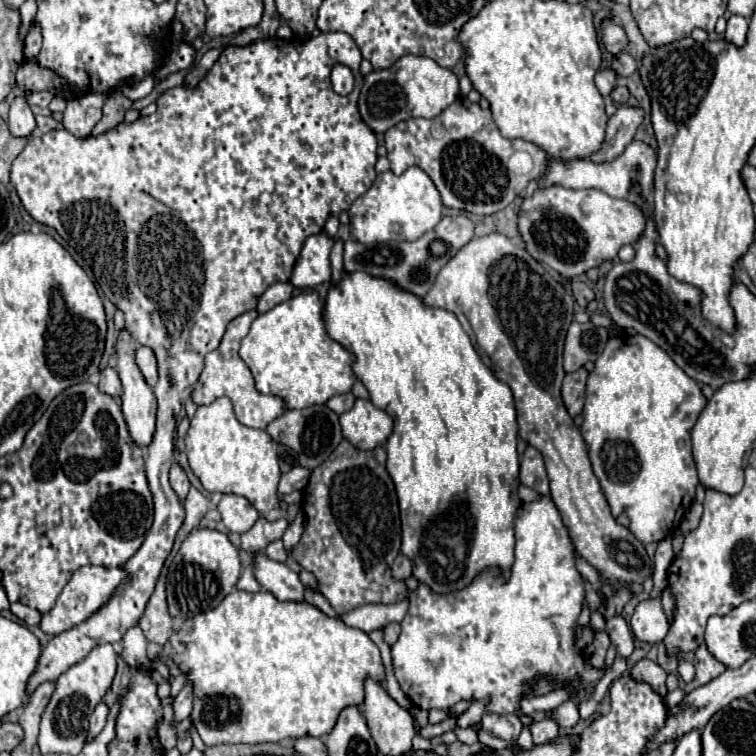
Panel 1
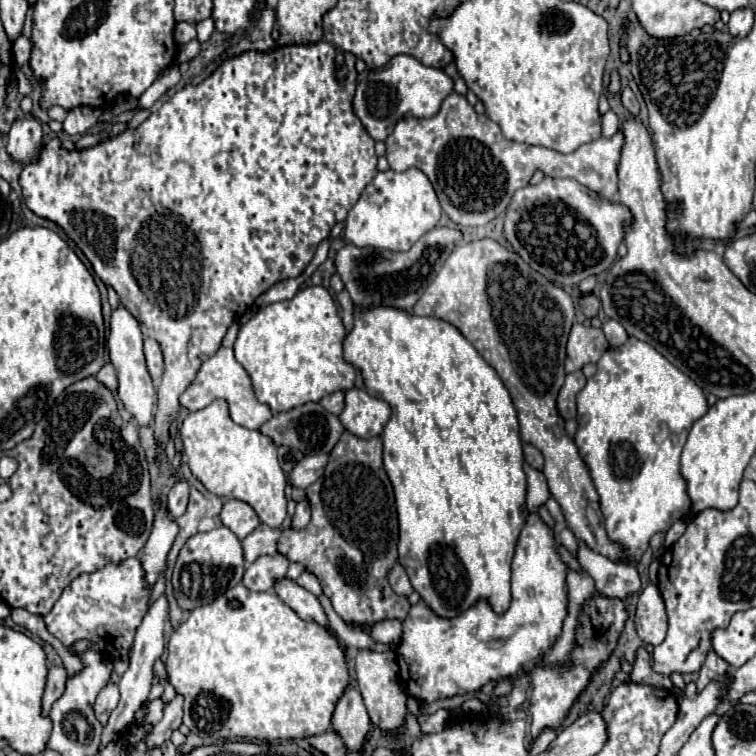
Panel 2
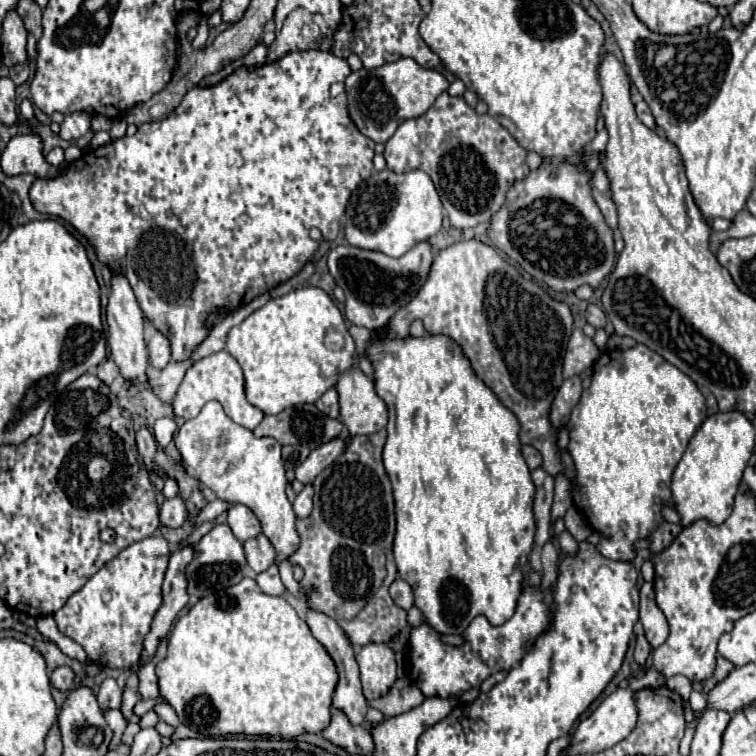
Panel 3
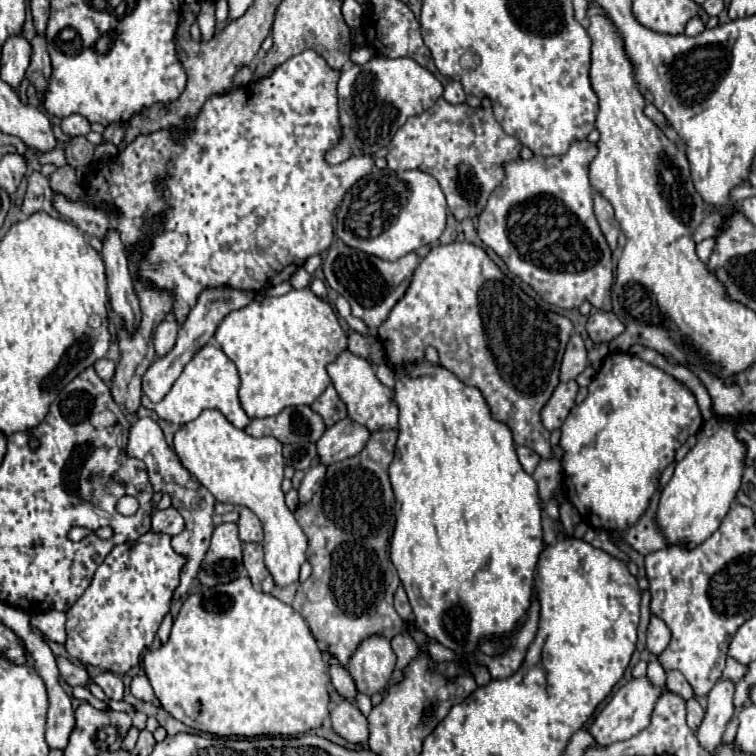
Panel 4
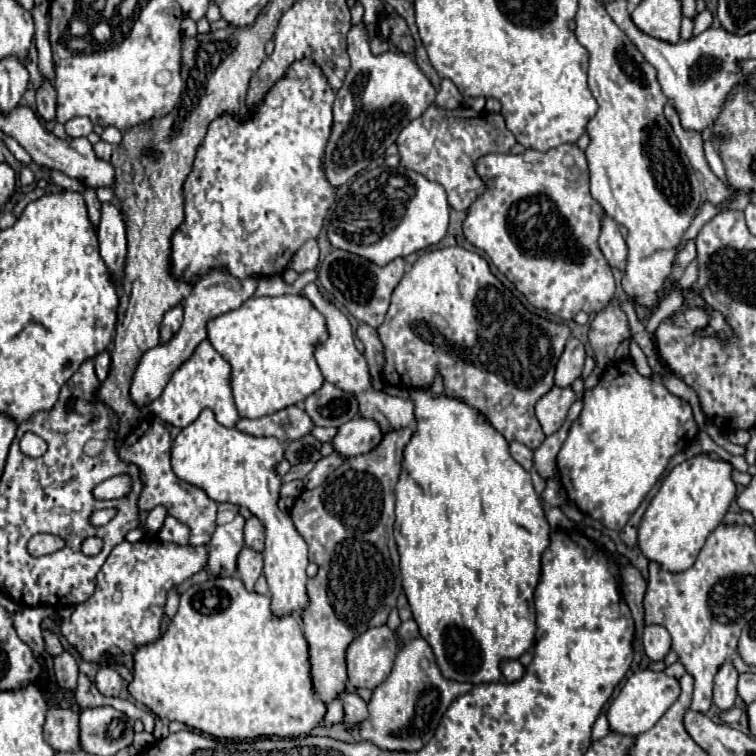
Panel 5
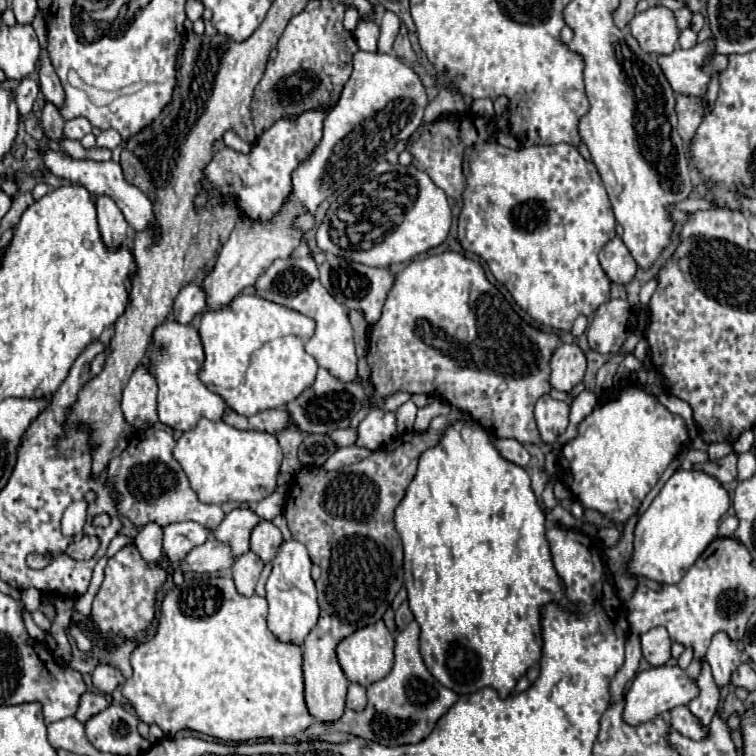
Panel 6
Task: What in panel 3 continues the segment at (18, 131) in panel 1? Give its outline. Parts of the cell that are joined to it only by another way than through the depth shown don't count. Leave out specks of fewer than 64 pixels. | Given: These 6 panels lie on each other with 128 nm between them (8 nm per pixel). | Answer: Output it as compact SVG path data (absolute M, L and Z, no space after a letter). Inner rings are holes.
M38 134L14 136L2 152L2 170L6 176L32 174L38 178L56 178L64 168L66 162L62 166L50 166L44 160L42 140Z

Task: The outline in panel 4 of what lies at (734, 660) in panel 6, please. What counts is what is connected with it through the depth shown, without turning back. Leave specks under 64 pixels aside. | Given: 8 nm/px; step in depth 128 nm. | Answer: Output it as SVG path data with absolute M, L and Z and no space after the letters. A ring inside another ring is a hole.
M720 680L708 694L708 708L706 708L706 716L696 732L700 744L712 752L720 740L722 734L726 730L728 720L734 714L734 704L732 704L732 696L734 696L734 682L732 680Z

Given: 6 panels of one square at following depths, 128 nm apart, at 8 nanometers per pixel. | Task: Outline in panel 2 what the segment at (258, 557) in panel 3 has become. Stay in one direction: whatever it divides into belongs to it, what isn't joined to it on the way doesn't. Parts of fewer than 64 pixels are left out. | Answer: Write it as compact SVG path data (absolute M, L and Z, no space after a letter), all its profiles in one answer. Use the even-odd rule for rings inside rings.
M260 524L252 534L248 534L242 540L242 548L244 548L244 558L246 562L254 562L260 556L276 556L276 544L280 538L280 532L284 530L284 526L280 530L274 530L266 524ZM322 594L318 597L322 607L324 608L328 623L335 631L338 638L347 646L347 649L355 651L355 649L370 649L377 652L395 650L397 646L386 646L374 641L368 634L357 631L349 627L334 611L330 600Z

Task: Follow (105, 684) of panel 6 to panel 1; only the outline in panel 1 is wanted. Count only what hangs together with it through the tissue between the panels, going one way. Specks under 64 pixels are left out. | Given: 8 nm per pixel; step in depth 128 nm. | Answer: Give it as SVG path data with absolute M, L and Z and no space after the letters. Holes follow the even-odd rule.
M100 702L90 718L90 732L88 732L88 740L92 740L94 736L98 736L106 724L106 716L108 716L108 706L104 702Z

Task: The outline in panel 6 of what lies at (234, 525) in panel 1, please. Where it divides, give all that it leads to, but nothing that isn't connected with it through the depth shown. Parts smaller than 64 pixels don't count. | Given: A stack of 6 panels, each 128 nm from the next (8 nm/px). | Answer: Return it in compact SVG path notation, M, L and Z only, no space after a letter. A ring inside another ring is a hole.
M260 522L250 538L250 550L256 552L264 562L272 562L276 558L276 548L284 542L280 530L272 522Z

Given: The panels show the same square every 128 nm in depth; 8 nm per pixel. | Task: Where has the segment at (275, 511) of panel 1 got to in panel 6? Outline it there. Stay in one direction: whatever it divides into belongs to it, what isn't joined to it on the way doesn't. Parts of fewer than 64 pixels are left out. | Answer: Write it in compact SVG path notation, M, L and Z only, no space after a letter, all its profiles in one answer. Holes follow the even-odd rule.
M200 418L198 426L190 432L184 432L180 436L180 440L176 442L174 458L184 468L184 472L188 476L194 492L198 494L200 502L204 502L204 504L224 504L228 500L260 502L262 498L266 498L268 494L272 494L276 490L276 478L278 478L280 464L282 464L282 450L278 446L278 440L268 432L238 430L222 420L214 422L208 418ZM296 540L282 542L272 564L274 564L274 568L266 582L266 600L270 604L268 628L274 632L274 636L280 642L304 646L304 640L306 640L308 632L316 626L318 612L320 612L320 606L316 602L316 586L310 576L312 562L308 558L306 546Z

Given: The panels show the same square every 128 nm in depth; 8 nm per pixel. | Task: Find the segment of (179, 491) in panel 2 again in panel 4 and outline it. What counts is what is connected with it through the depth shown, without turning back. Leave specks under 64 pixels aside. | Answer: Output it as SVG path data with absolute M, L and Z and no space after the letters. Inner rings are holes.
M172 506L168 510L154 512L154 516L152 516L152 532L164 532L168 536L176 536L182 530L184 530L184 520Z

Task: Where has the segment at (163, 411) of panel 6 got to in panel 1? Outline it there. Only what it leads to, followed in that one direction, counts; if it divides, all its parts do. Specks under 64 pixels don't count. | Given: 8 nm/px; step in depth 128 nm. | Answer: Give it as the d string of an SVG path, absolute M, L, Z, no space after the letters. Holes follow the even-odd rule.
M251 310L246 312L246 314L242 314L242 316L238 316L238 318L234 318L228 324L228 330L224 334L222 344L214 352L210 352L206 356L206 366L204 366L198 382L194 384L192 400L198 406L204 406L204 404L212 404L220 396L228 396L232 400L232 404L234 404L234 414L236 414L238 422L242 422L244 426L250 426L250 428L262 428L264 430L274 418L278 418L284 412L284 402L278 396L264 396L264 394L260 394L254 388L254 378L250 374L250 368L238 356L240 340L246 336L252 320L258 315L256 310Z

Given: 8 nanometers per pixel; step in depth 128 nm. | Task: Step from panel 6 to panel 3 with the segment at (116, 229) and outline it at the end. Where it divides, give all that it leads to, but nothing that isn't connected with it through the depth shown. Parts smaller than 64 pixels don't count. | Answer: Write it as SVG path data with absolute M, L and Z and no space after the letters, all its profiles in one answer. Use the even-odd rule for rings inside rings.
M112 270L106 320L108 320L108 332L110 332L108 344L110 344L110 352L114 356L114 362L118 364L122 376L126 380L130 380L132 384L136 384L146 370L146 358L148 358L148 350L146 350L146 342L144 342L144 314L132 292L132 286L128 284L128 278L118 270Z

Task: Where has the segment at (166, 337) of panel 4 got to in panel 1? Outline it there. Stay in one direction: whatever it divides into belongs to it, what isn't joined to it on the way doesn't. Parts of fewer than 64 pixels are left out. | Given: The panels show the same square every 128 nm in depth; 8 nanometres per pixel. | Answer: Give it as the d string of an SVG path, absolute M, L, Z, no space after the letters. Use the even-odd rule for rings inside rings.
M140 346L136 350L136 362L138 362L138 368L144 376L144 380L148 382L148 386L156 386L158 382L158 368L156 368L156 354L150 350L150 348L144 348Z

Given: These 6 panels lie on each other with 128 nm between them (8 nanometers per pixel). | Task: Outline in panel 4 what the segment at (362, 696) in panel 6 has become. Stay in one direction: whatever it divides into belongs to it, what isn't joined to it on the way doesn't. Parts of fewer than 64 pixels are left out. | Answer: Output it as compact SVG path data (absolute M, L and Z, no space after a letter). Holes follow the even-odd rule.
M342 700L332 710L332 728L352 744L364 744L368 740L368 720L350 700Z

